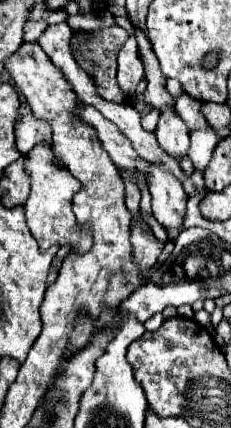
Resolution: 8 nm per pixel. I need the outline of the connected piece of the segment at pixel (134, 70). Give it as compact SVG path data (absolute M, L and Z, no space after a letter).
M115 17L115 22L129 32L128 42L124 44L118 56L118 86L126 96L130 96L130 90L136 90L136 86L144 78L144 68L138 60L138 44L136 44L135 30L130 19Z

